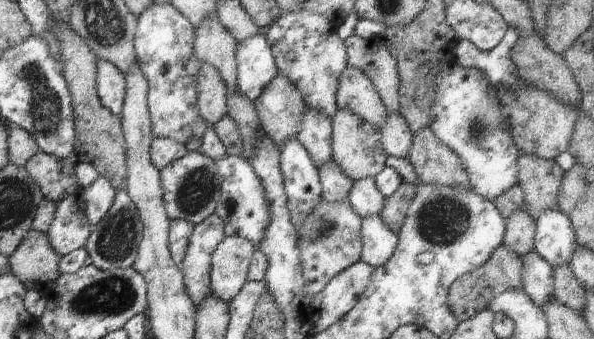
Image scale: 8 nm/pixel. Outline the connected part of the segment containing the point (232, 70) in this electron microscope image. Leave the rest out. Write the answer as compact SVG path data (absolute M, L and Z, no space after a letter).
M215 17L194 29L195 56L214 66L226 84L226 90L233 93L238 90L238 72L236 50L238 42Z

